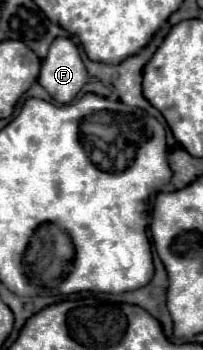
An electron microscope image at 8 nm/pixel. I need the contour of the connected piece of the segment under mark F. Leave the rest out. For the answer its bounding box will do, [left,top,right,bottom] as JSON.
[39,38,87,104]

